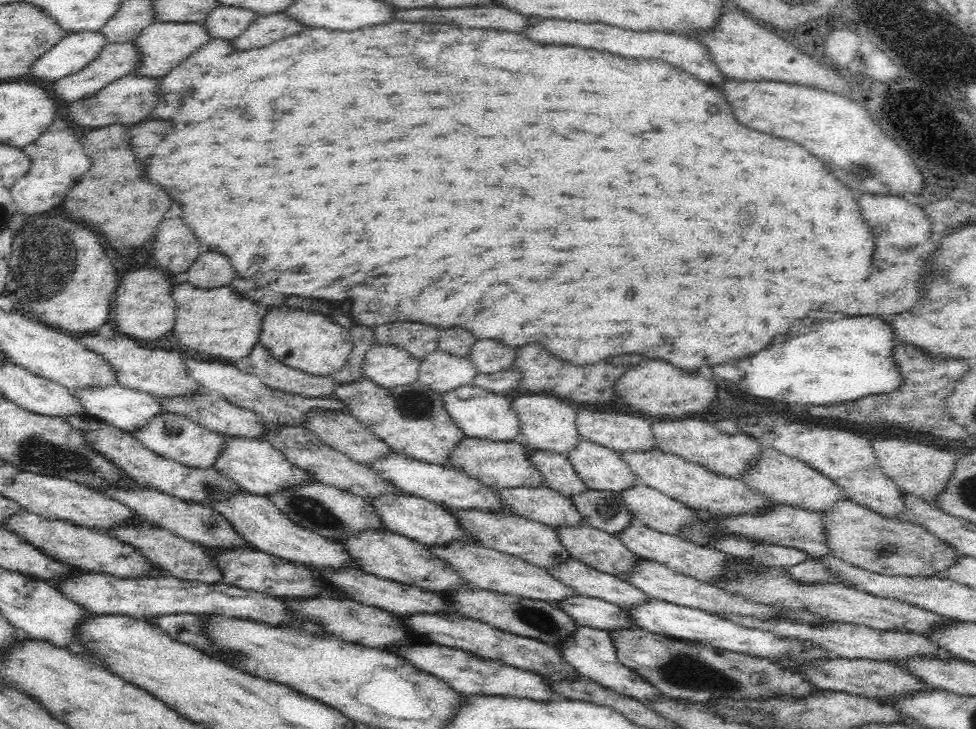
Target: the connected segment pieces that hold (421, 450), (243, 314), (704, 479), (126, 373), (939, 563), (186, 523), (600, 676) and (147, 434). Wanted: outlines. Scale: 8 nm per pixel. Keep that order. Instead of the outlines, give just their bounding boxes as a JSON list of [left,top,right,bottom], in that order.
[[332,376,465,465],[172,285,266,364],[618,448,775,516],[76,334,203,399],[820,498,959,576],[98,482,247,548],[552,626,660,703],[132,412,223,469]]

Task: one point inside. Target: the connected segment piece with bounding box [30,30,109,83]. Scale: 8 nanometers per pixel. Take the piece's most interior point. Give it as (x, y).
(73, 54)

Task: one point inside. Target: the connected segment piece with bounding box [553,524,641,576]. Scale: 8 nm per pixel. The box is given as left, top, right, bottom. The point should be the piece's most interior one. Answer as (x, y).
(598, 549)

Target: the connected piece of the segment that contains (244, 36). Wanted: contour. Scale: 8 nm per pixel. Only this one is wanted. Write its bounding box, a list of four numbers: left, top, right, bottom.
[231,12,309,50]

